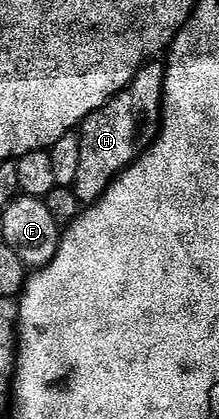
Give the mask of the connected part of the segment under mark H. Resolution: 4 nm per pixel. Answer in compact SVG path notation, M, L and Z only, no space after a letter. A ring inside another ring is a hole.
M150 60L139 68L139 72L133 78L133 83L126 90L120 90L117 95L109 99L103 108L91 112L79 127L81 136L81 152L79 154L79 173L75 176L75 184L72 190L75 196L79 196L82 207L88 208L94 202L98 202L107 192L107 188L122 174L128 166L139 156L139 151L148 151L157 138L157 132L161 129L161 105L165 99L165 62Z

